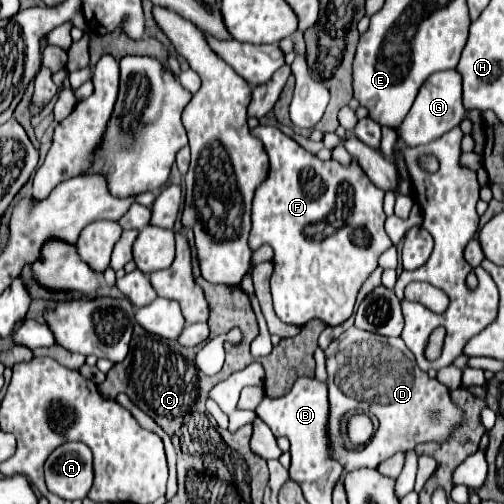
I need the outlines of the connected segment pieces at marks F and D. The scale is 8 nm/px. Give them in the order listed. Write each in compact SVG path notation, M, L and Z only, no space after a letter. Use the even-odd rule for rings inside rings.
M257 126L251 132L263 142L271 160L271 170L253 198L253 228L249 246L271 244L275 250L275 274L271 276L275 314L279 320L293 326L303 326L313 318L323 320L327 326L339 326L351 316L357 292L367 276L377 268L377 258L391 246L383 228L385 192L367 178L355 158L349 166L343 166L337 160L323 162L315 154L305 152L293 138L285 136L275 126Z
M351 326L329 344L329 348L325 350L325 358L327 358L327 388L329 388L327 434L331 434L327 436L327 440L331 456L339 460L347 472L357 468L377 468L379 462L391 458L395 452L411 450L421 442L445 442L451 430L461 422L461 410L451 402L449 390L443 384L439 384L439 380L429 378L427 372L423 372L415 364L415 356L403 348L401 340L393 340L393 346L389 346L387 338ZM351 412L369 412L379 418L379 430L361 450L351 450L345 446L347 440L343 438L341 420Z

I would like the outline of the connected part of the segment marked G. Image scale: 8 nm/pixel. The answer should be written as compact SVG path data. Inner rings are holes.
M445 70L445 72L433 74L421 86L409 114L405 116L403 124L399 124L399 128L395 132L397 132L397 138L403 140L405 146L421 146L421 144L429 144L429 142L437 140L451 128L459 126L463 116L465 116L465 108L462 104L462 84L459 74L457 74L457 70Z

